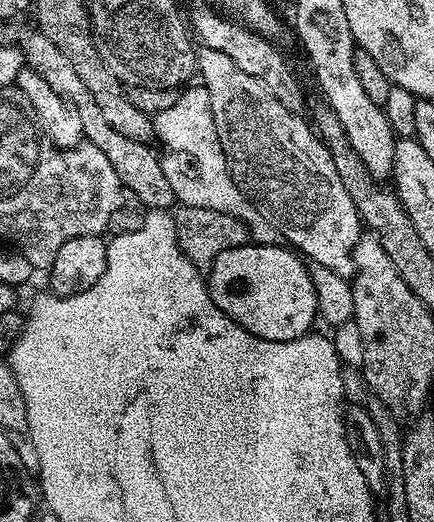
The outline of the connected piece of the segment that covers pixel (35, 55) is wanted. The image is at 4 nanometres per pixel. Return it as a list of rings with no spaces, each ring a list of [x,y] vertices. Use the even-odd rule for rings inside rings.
[[[31,31],[26,37],[26,45],[24,44],[24,61],[68,102],[70,108],[78,112],[85,140],[90,141],[108,157],[108,163],[112,165],[116,175],[122,180],[123,186],[129,192],[131,189],[139,197],[137,200],[147,210],[169,210],[175,204],[174,192],[168,179],[164,179],[162,164],[155,150],[153,153],[149,149],[151,147],[149,144],[136,139],[128,139],[124,135],[120,135],[120,131],[108,127],[104,115],[100,115],[100,107],[96,107],[92,95],[88,95],[88,87],[84,87],[84,83],[80,83],[80,75],[76,75],[76,69],[72,67],[72,63],[68,63],[64,51],[60,51],[60,47],[56,47],[56,43],[52,43],[52,39],[48,39],[40,32]]]

